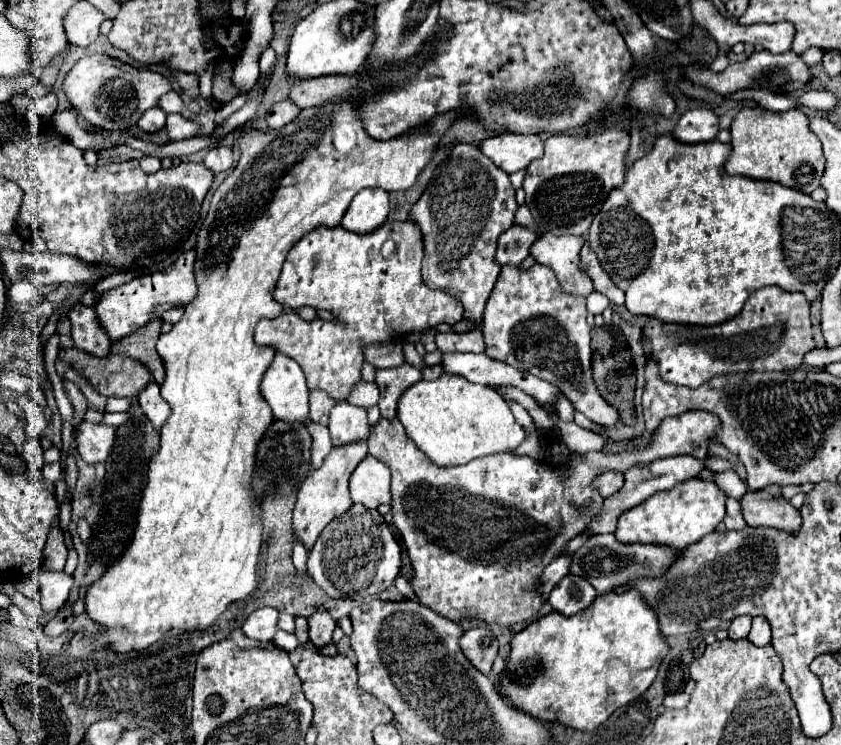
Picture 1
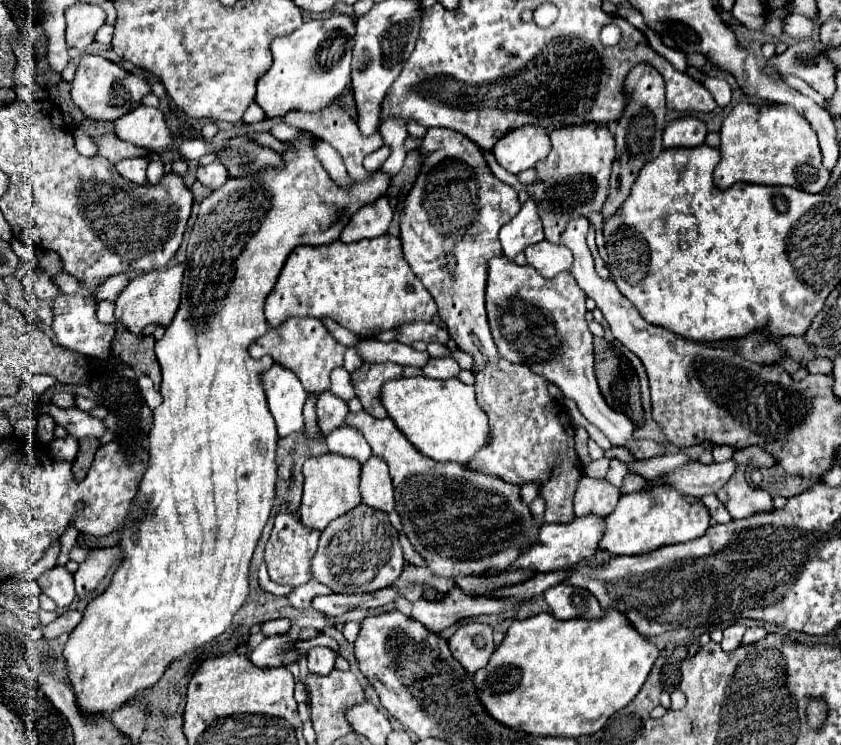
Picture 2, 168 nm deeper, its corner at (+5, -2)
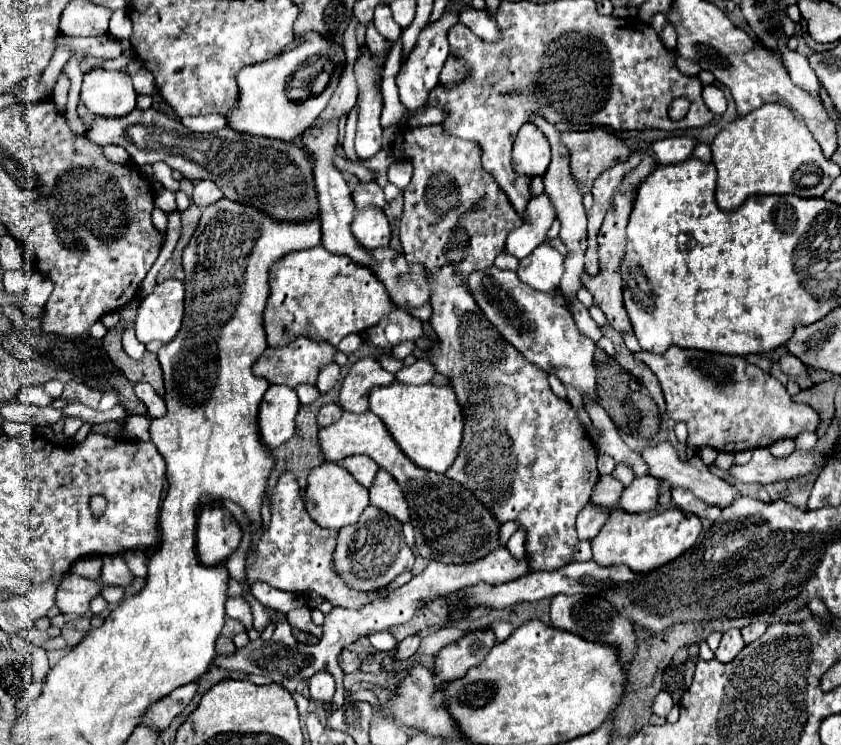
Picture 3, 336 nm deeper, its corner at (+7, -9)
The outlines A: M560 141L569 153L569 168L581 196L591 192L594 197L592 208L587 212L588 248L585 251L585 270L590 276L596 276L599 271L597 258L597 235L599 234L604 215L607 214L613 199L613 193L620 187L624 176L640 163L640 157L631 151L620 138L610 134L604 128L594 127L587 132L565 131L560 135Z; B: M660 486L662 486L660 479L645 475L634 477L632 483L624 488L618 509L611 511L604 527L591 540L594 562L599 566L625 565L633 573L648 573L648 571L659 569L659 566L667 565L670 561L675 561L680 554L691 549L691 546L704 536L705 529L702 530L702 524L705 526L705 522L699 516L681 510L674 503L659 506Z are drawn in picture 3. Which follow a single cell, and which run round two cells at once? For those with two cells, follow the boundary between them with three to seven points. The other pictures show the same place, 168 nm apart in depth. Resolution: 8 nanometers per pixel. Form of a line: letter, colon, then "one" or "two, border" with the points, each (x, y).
A: two, border (632, 152), (625, 159), (608, 167), (593, 182), (591, 191)
B: two, border (660, 506), (653, 512), (648, 513), (629, 512), (618, 509)

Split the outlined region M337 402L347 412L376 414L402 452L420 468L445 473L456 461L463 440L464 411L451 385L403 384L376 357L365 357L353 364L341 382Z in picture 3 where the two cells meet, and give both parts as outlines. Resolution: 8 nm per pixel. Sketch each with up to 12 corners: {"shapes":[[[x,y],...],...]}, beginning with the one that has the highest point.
{"shapes":[[[375,357],[356,361],[341,382],[347,412],[371,412],[368,395],[396,377]],[[396,381],[370,410],[420,468],[456,461],[464,411],[451,385]]]}

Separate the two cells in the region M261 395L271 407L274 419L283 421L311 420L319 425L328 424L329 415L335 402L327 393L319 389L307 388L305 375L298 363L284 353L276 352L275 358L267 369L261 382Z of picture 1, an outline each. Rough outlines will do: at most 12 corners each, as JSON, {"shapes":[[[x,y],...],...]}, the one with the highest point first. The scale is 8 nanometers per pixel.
{"shapes":[[[276,352],[261,382],[274,419],[308,420],[298,363]],[[310,390],[308,420],[327,426],[334,400]]]}

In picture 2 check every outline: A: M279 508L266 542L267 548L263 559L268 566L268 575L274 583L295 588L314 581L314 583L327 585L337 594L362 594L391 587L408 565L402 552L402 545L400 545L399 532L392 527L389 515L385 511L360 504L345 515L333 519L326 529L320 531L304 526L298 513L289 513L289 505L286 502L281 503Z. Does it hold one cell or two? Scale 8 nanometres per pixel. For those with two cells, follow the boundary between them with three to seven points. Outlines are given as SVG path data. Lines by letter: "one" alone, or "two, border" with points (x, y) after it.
A: two, border (322, 531), (316, 552), (310, 562), (313, 580)

